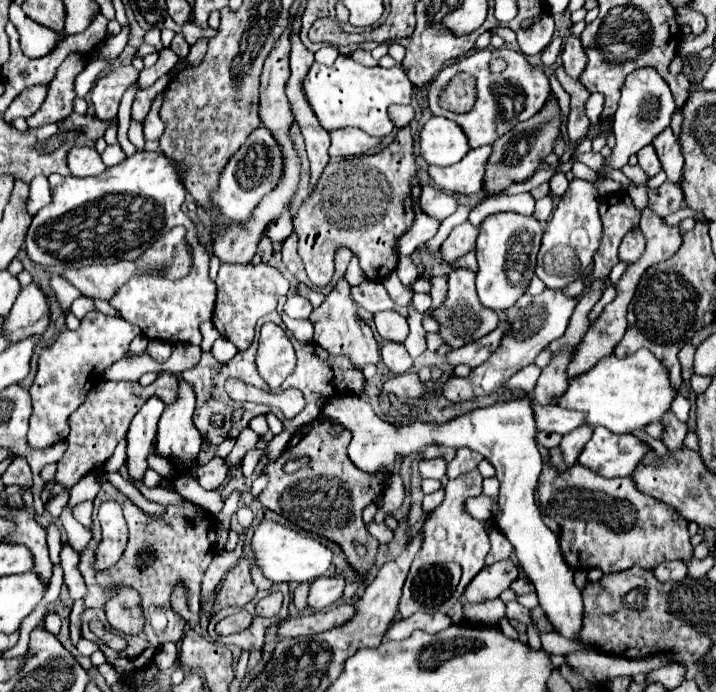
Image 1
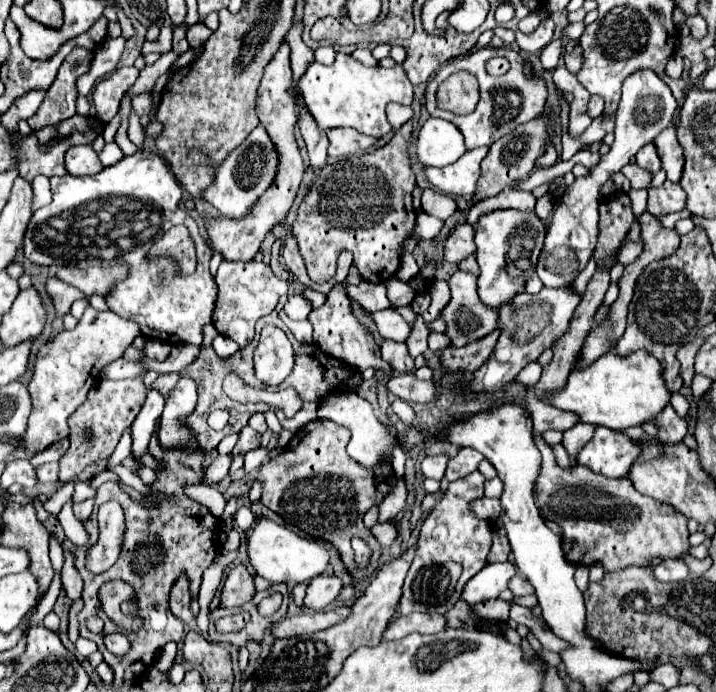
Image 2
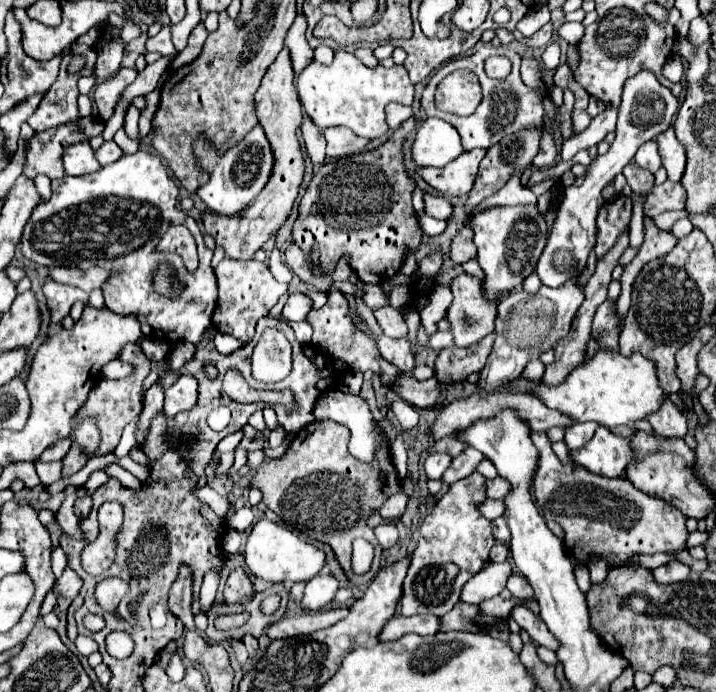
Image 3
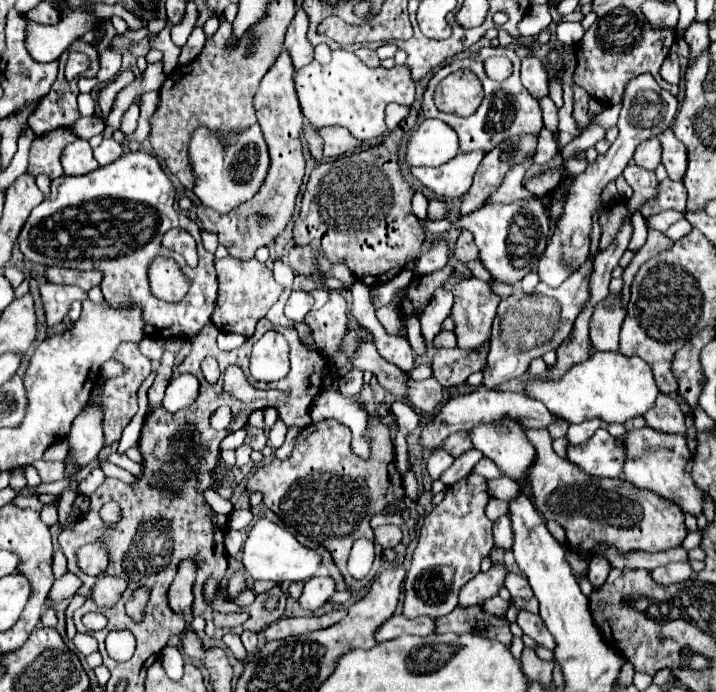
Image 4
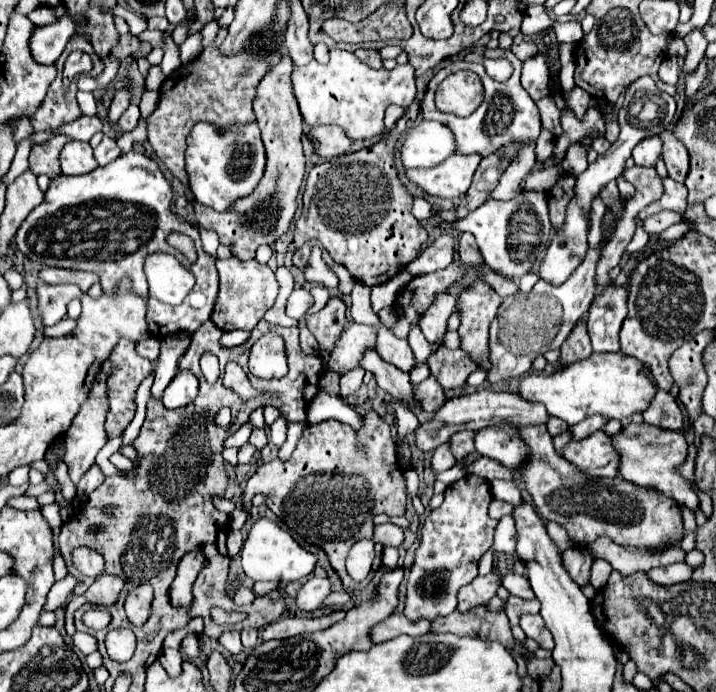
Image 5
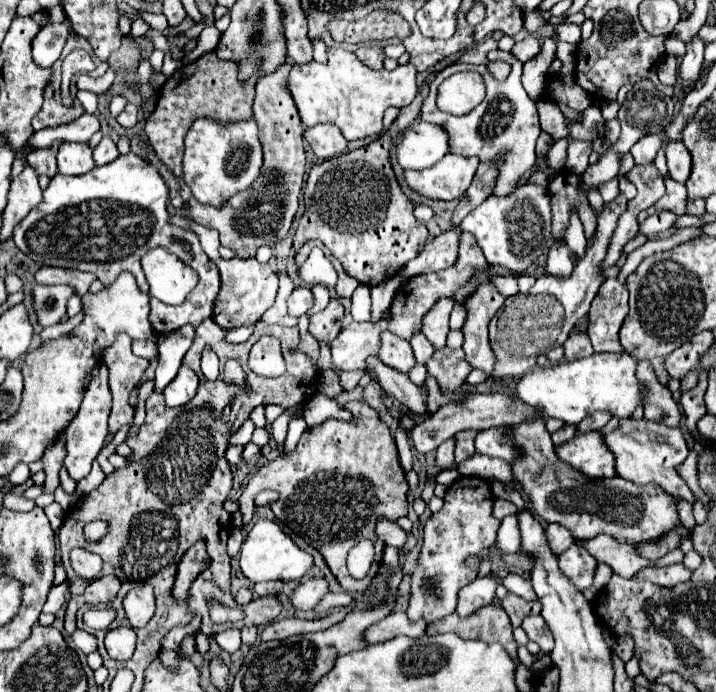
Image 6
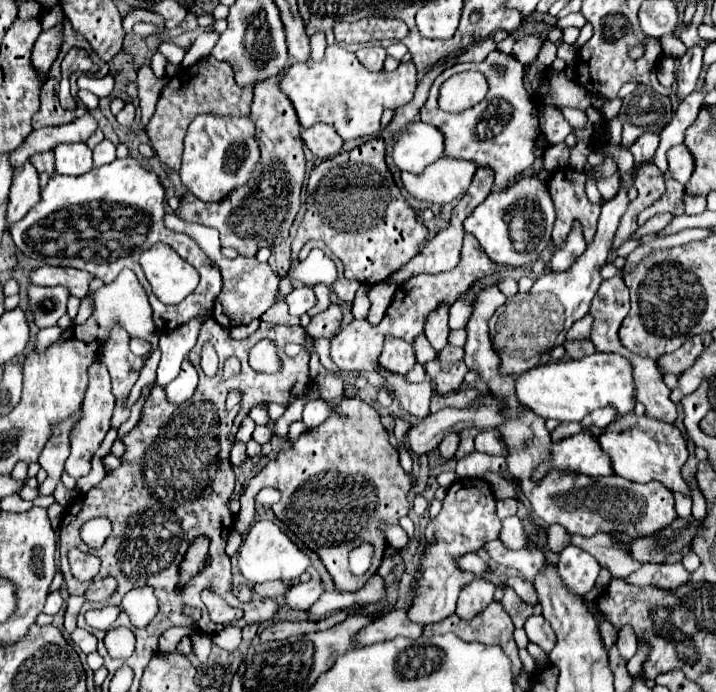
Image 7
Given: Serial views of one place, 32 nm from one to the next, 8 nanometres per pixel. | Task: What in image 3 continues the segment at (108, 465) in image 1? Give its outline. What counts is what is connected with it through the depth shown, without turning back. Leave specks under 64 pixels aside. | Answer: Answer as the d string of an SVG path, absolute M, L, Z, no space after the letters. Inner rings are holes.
M139 415L124 428L120 441L114 450L118 458L127 456L129 451L135 446L135 431L138 419Z

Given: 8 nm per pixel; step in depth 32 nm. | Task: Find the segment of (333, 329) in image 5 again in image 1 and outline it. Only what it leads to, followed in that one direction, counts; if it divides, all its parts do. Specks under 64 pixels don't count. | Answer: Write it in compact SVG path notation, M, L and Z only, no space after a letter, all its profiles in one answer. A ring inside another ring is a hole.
M340 280L334 286L334 290L326 296L322 306L312 310L310 322L314 324L314 342L320 344L326 352L330 352L334 356L344 354L358 368L380 362L380 352L378 352L378 344L374 340L374 334L372 334L370 326L366 326L356 316L356 306L354 306L354 300L350 298L350 284L346 280Z

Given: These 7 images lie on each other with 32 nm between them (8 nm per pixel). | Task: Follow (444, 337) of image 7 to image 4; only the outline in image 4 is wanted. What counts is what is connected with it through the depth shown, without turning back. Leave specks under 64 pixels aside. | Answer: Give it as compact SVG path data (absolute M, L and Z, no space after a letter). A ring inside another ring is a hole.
M438 290L428 304L428 308L420 314L420 324L422 324L422 334L428 342L432 342L440 332L442 332L442 322L450 316L454 304L454 296L448 290Z

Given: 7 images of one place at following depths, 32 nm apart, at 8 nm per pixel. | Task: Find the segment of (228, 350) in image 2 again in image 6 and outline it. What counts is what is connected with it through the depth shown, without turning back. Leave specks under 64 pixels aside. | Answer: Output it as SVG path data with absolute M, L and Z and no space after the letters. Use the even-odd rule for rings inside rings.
M254 324L246 326L246 328L234 328L234 330L228 330L226 340L228 342L244 342L252 332L254 332Z

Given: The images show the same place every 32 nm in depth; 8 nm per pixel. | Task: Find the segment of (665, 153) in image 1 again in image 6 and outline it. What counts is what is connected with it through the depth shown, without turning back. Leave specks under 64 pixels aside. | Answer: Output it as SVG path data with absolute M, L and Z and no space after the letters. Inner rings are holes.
M672 142L666 148L666 158L668 158L668 174L676 182L686 182L692 170L692 156L684 148L682 142Z

